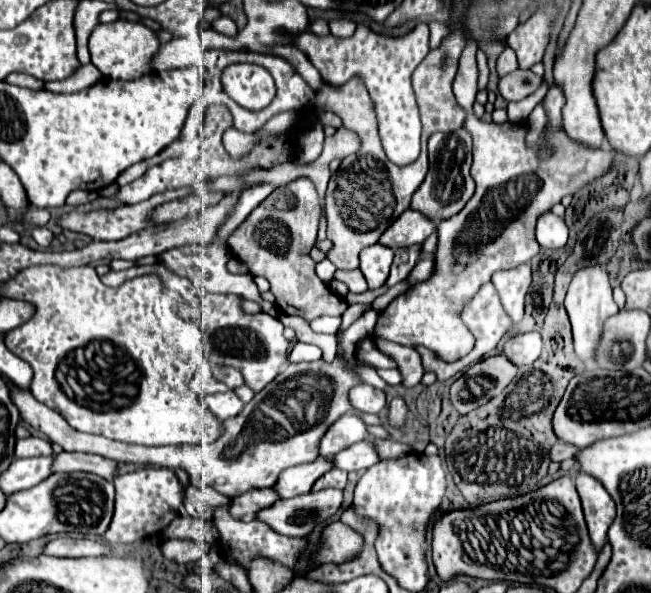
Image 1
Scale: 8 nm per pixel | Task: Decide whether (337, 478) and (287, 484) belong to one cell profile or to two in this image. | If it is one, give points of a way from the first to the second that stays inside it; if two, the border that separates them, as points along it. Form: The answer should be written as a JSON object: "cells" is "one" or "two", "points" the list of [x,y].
{"cells":"two","points":[[312,491],[313,484],[321,476],[323,476],[323,474],[326,474],[327,472],[329,472],[329,470],[332,470],[334,467]]}

